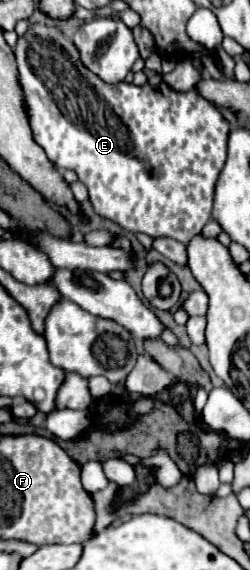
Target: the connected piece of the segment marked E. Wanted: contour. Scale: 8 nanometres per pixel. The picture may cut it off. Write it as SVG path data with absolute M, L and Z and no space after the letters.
M32 24L30 30L26 32L26 36L18 38L16 44L16 62L18 62L18 72L20 72L20 84L24 88L24 96L26 96L26 108L30 114L30 128L34 132L36 142L40 142L40 146L46 150L48 158L60 168L60 170L74 170L80 178L80 182L86 184L86 188L90 190L90 202L94 206L94 210L112 220L114 224L122 226L124 230L132 232L132 234L148 234L150 238L174 238L182 244L188 244L196 234L200 234L202 226L208 222L210 212L212 212L212 196L214 196L214 186L218 180L218 174L226 162L226 142L228 142L228 134L230 134L230 124L228 120L220 114L220 110L216 106L212 106L206 98L202 98L200 94L196 94L196 90L188 90L188 92L176 92L168 86L134 86L134 84L126 84L126 82L118 82L116 86L108 86L106 82L100 82L100 78L96 78L96 74L92 74L90 70L84 70L84 66L80 66L80 56L76 54L76 46L72 46L72 42L54 26L44 26L44 24Z

